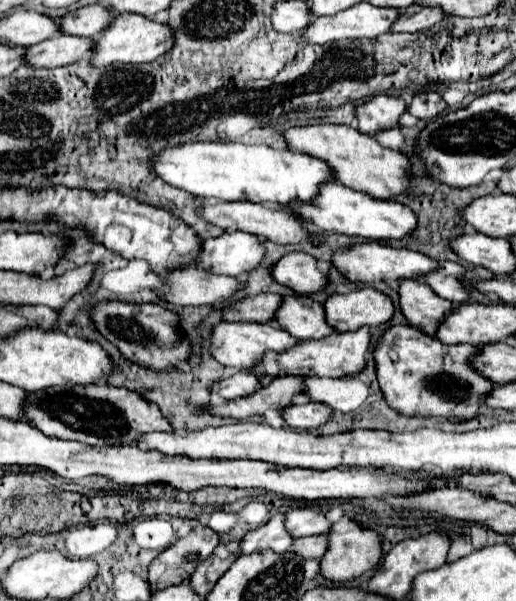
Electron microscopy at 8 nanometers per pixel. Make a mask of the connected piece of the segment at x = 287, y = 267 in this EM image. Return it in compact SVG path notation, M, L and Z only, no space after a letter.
M294 252L294 254L288 254L286 258L282 258L282 262L278 262L278 266L274 266L272 276L274 276L274 280L292 288L300 296L304 296L304 294L308 296L308 294L326 290L326 286L330 282L328 276L318 270L316 258L302 254L302 252Z

